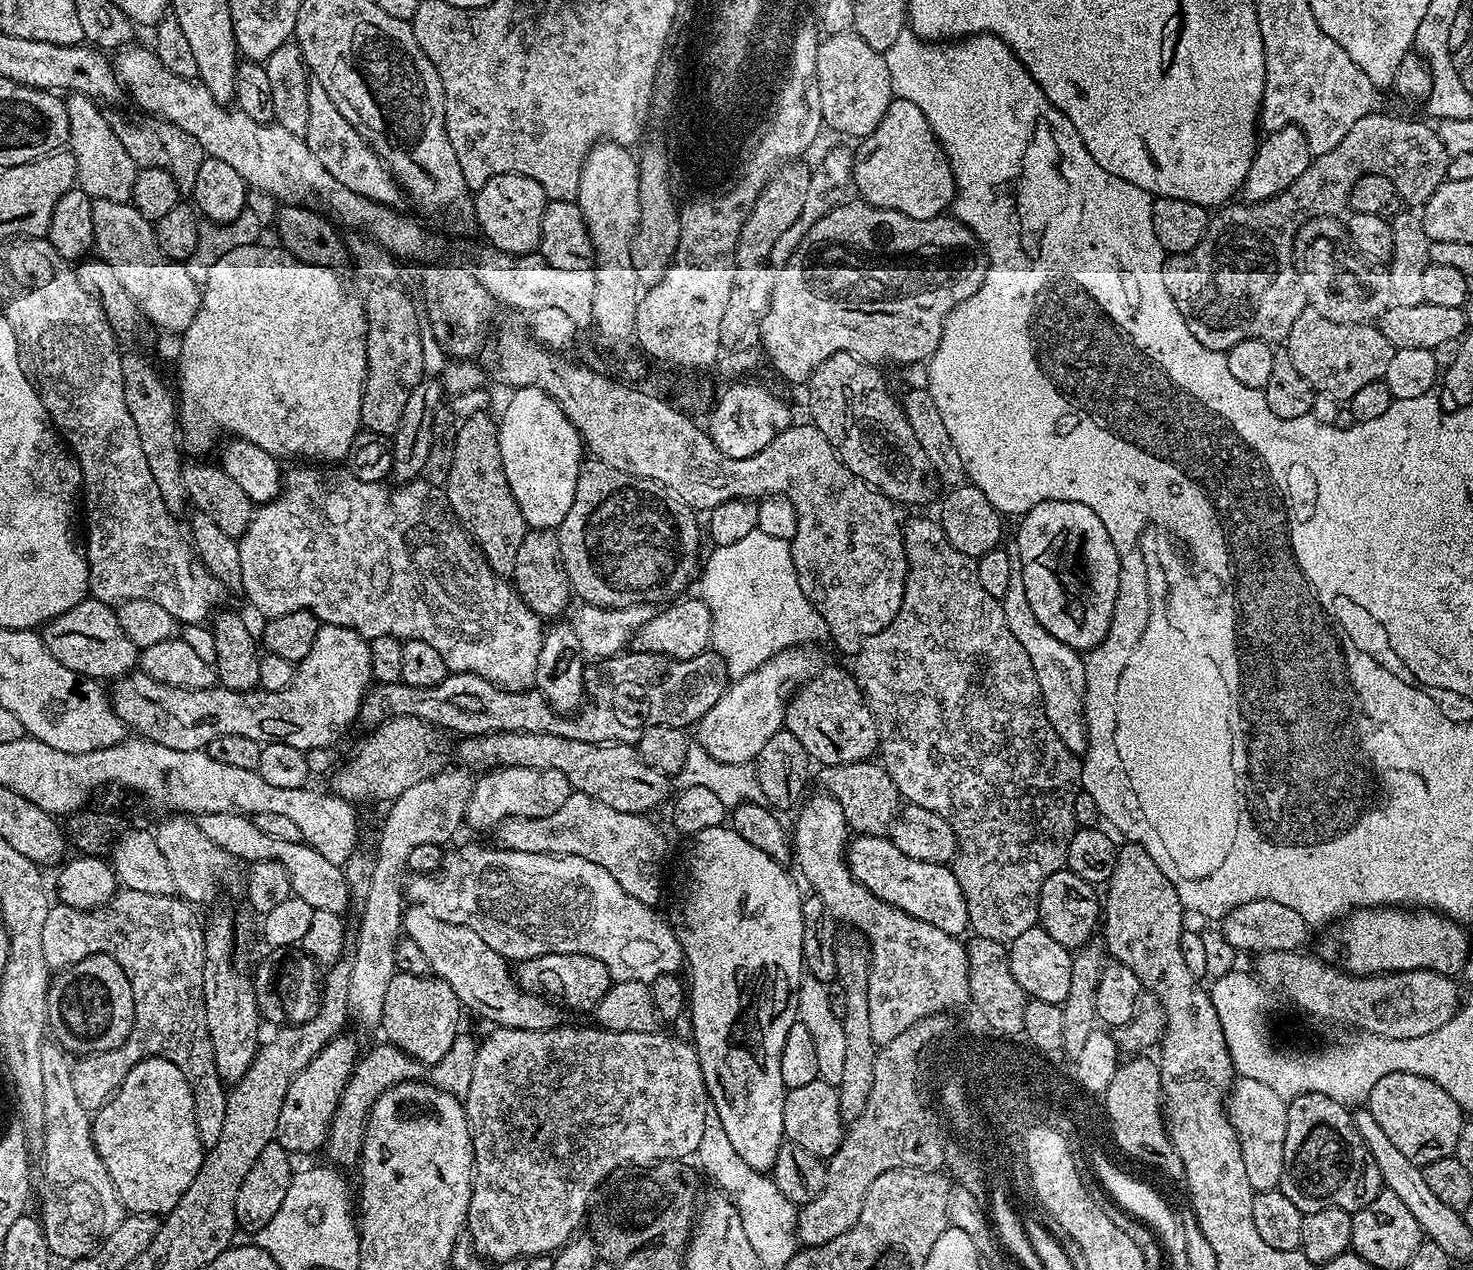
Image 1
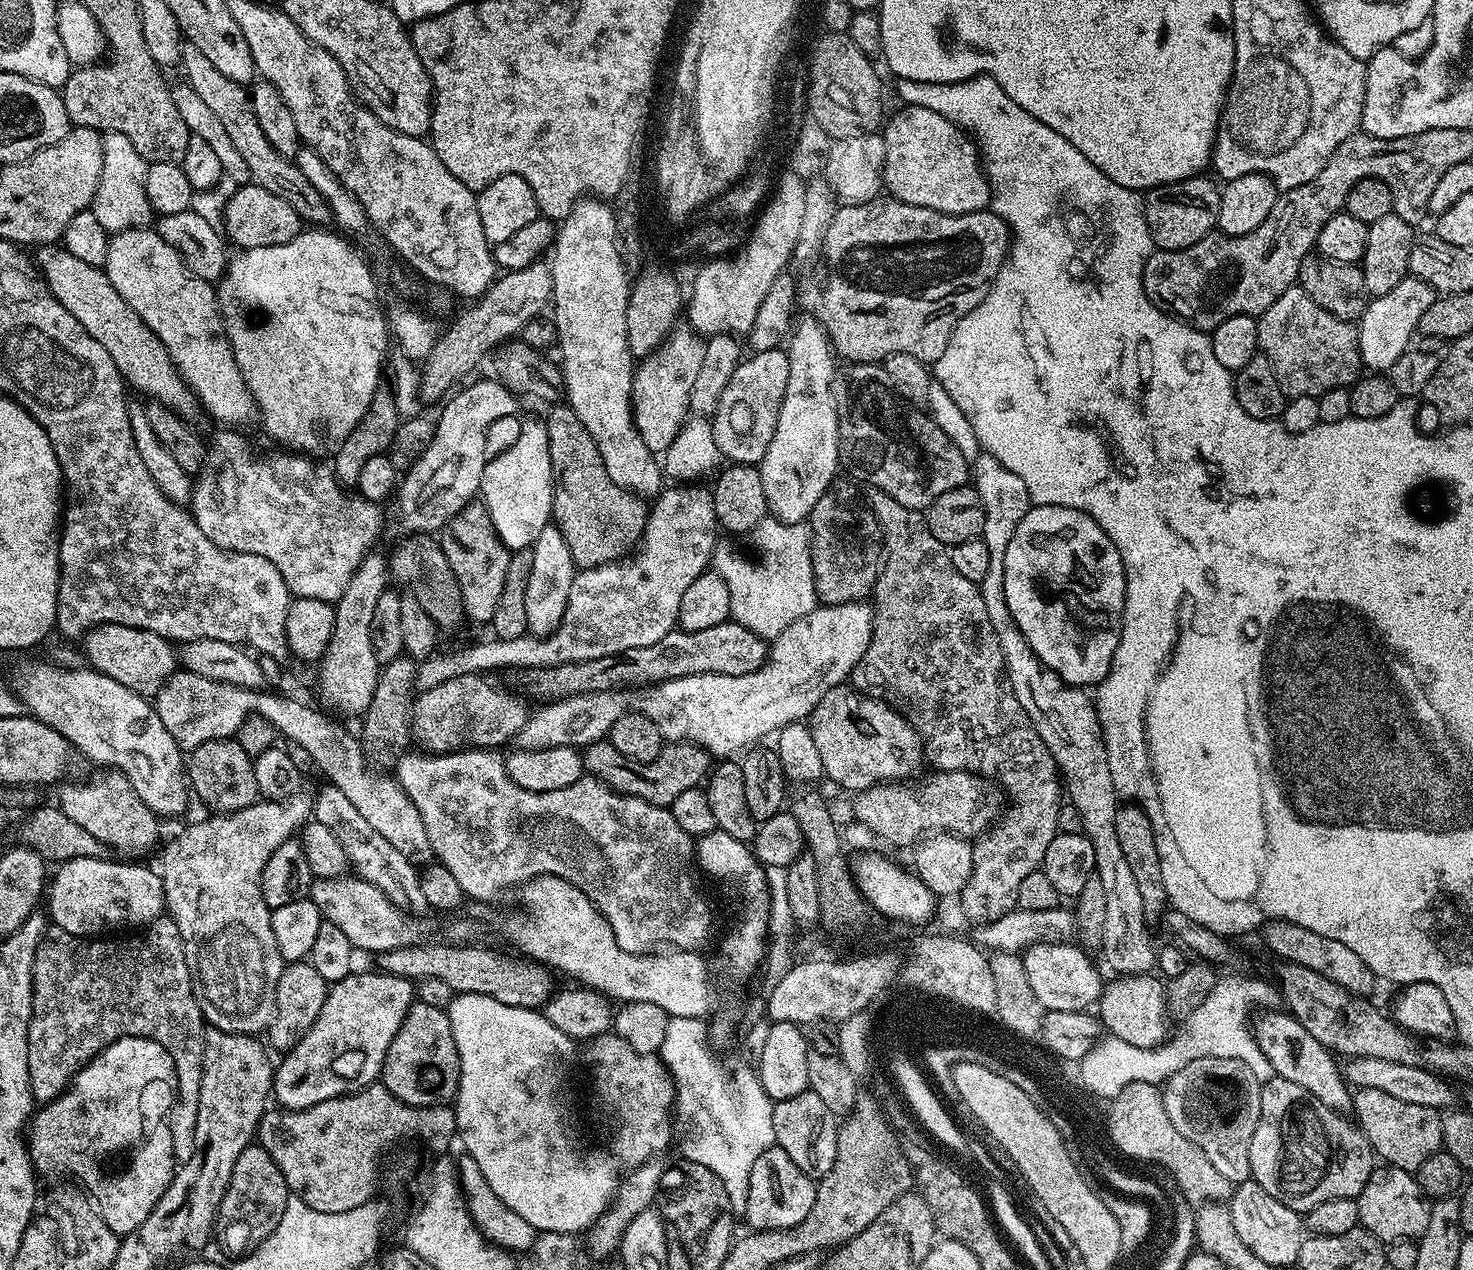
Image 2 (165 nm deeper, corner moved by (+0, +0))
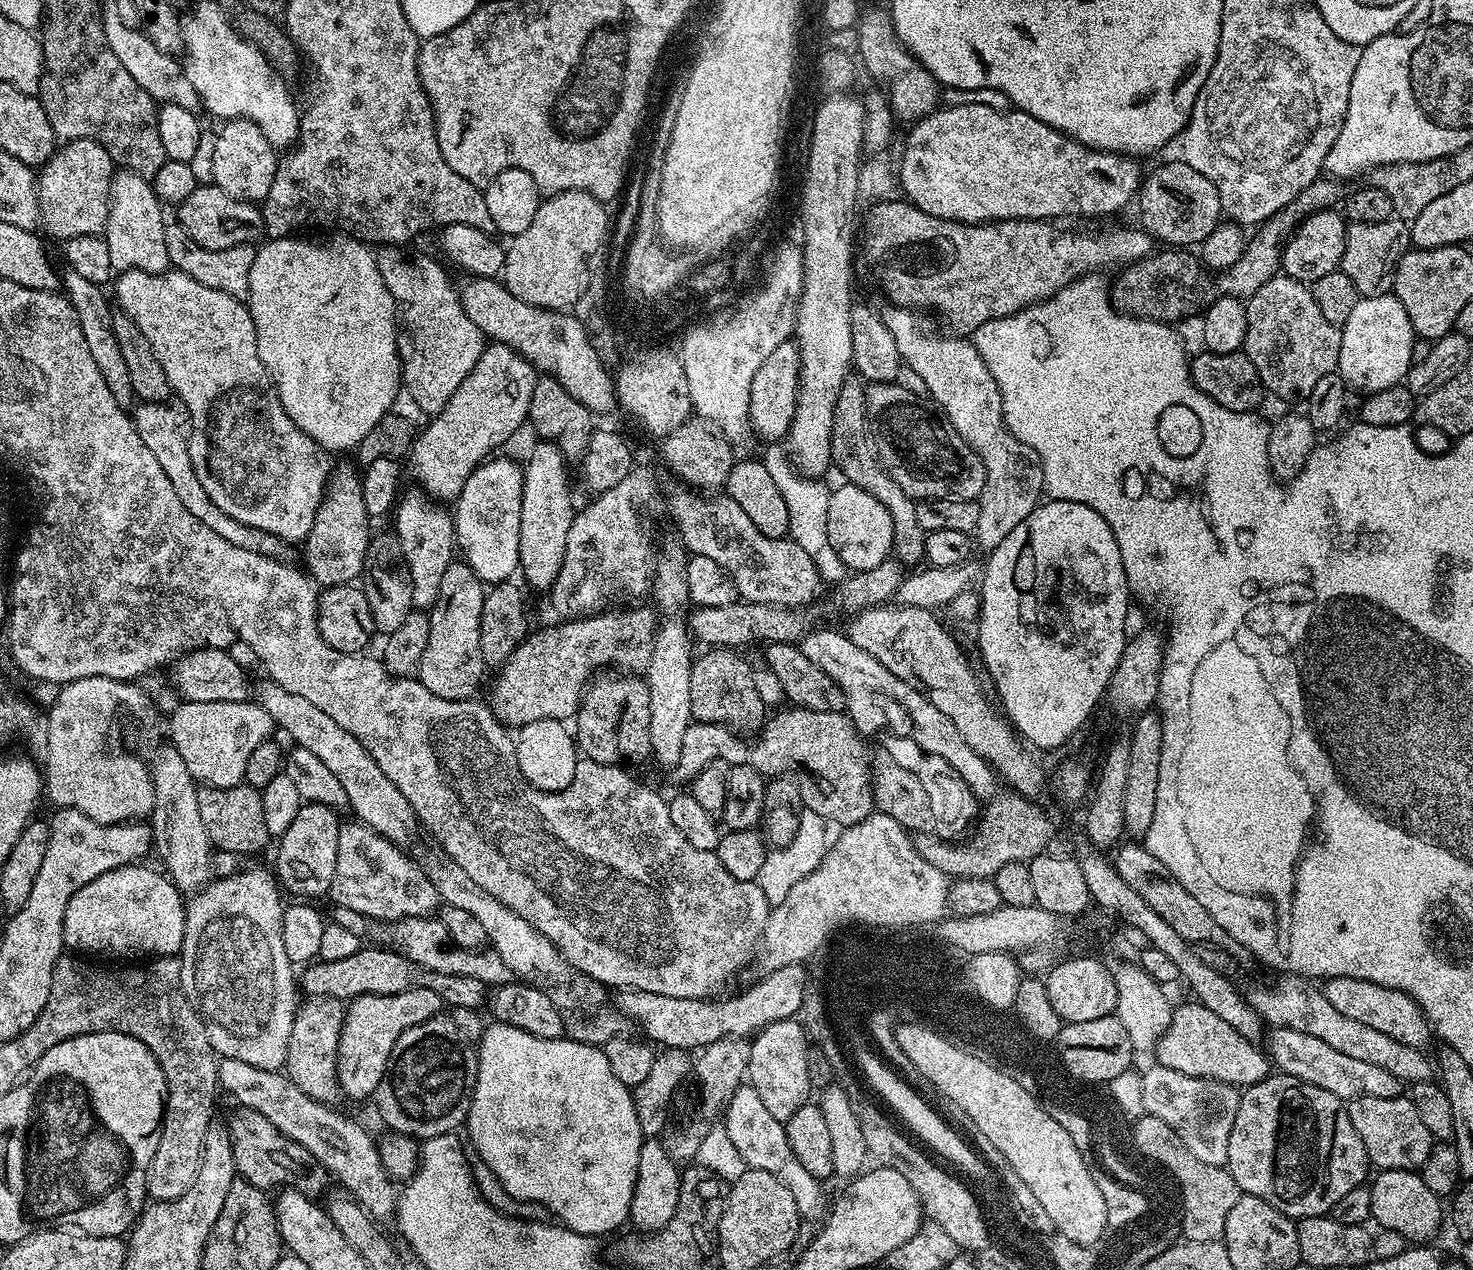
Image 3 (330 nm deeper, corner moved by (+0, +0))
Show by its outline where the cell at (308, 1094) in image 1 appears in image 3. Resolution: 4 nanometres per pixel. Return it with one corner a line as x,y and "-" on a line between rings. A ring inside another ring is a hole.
406,990
402,994
370,994
358,996
347,1005
344,1013
344,1025
338,1042
336,1055
336,1077
341,1093
352,1100
364,1100
375,1097
378,1082
386,1070
390,1050
394,1042
403,1034
405,1028
418,1026
430,1018
441,1015
442,1001
434,990

